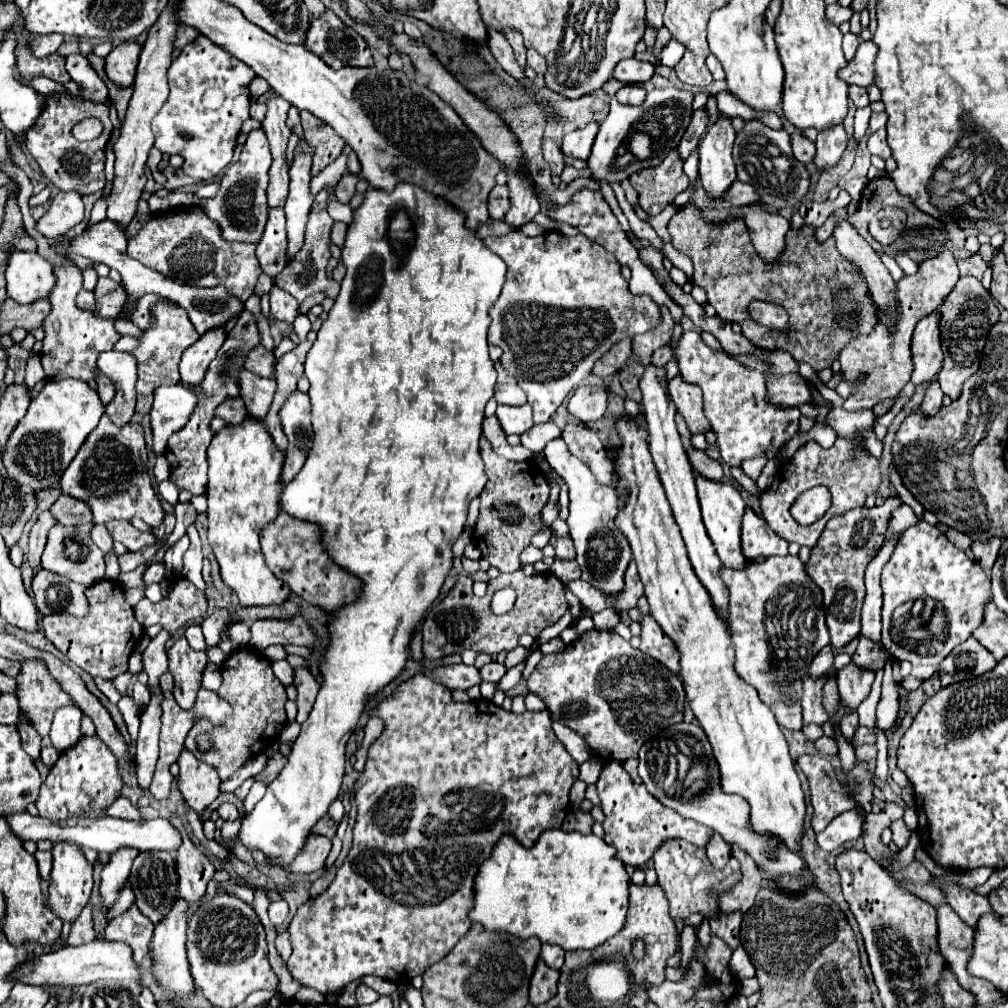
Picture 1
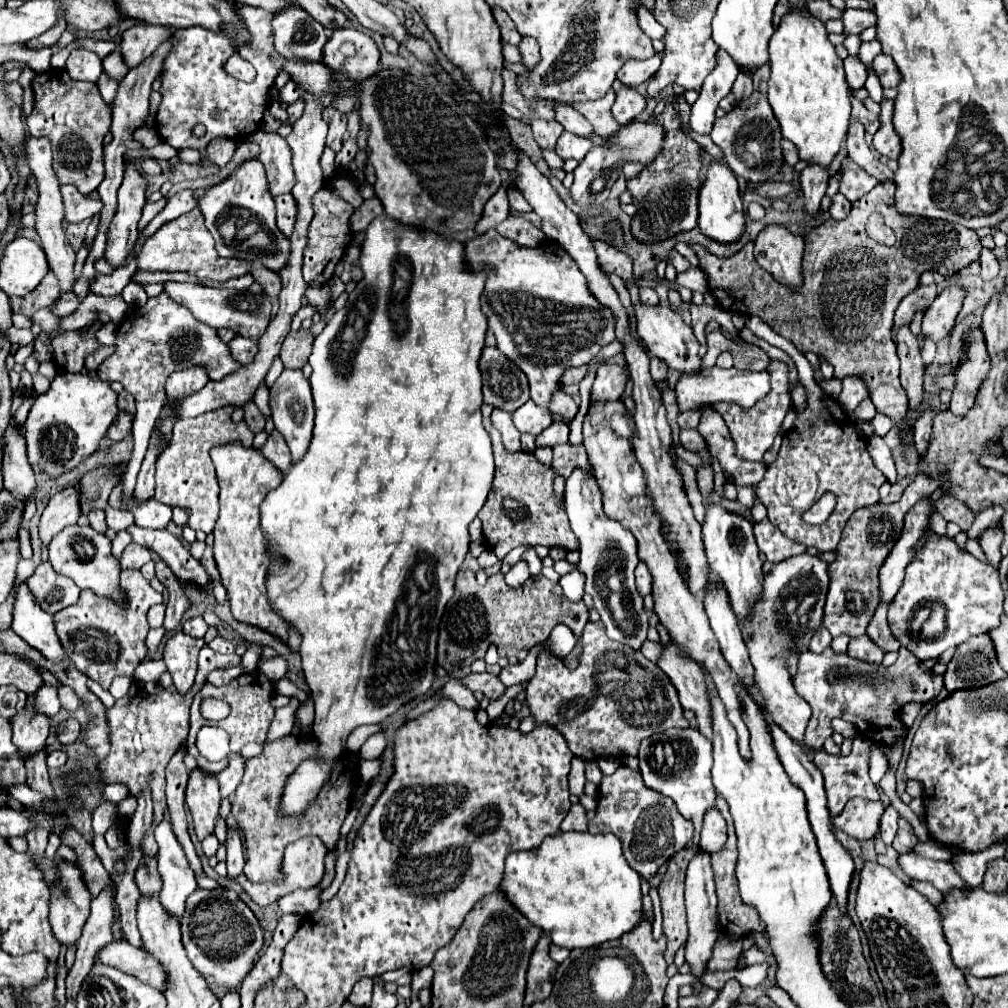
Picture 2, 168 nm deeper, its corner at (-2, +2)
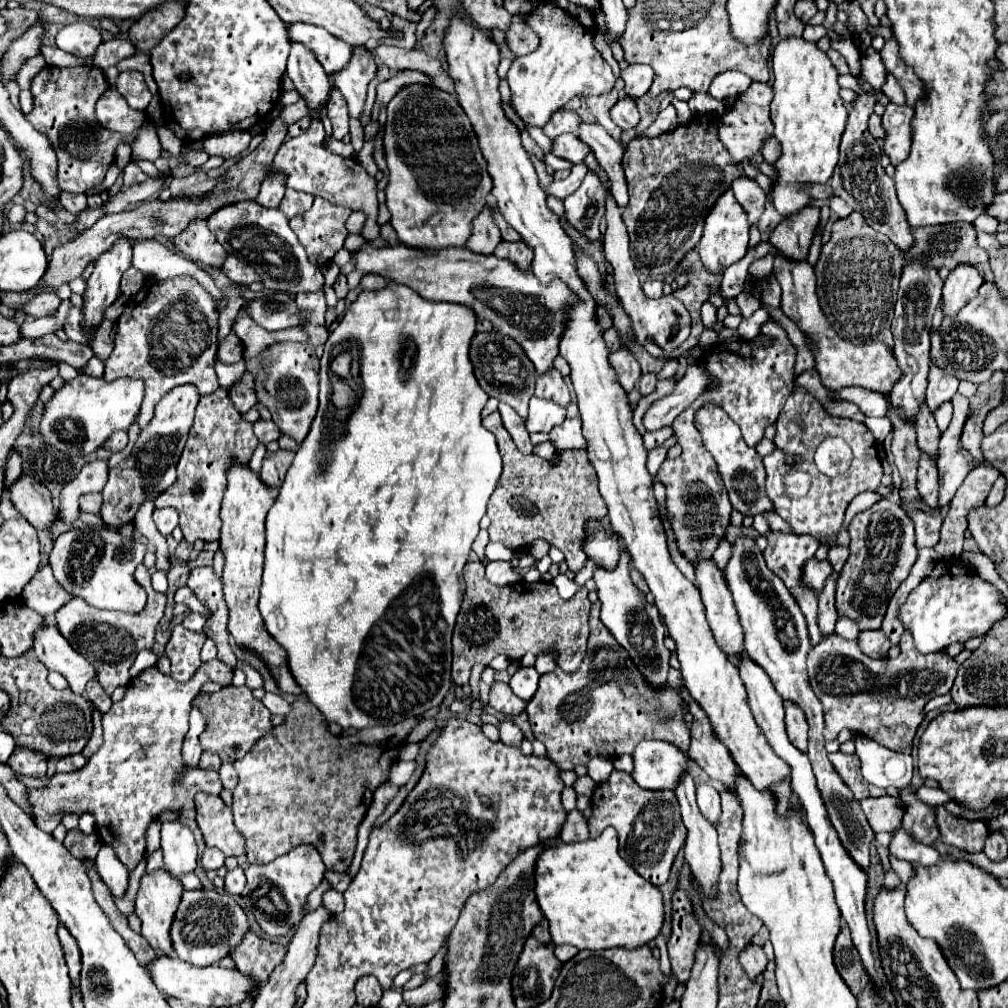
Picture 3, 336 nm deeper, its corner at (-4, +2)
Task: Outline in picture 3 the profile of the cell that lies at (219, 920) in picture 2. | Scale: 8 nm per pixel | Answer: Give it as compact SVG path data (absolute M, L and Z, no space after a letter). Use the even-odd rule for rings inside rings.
M194 890L182 894L182 902L172 924L172 944L180 960L186 960L194 966L210 966L228 956L228 952L244 940L248 930L248 916L234 896L222 890Z

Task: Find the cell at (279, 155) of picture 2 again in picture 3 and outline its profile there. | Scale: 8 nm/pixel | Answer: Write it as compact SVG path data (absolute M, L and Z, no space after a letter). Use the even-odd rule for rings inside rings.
M276 172L262 182L262 188L260 188L260 194L256 200L258 200L258 204L276 208L284 196L284 190L286 190L286 178L282 172Z

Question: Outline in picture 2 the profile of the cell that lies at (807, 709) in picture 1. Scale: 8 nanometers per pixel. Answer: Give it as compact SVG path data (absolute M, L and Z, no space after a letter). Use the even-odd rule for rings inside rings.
M904 646L898 650L898 660L892 666L870 664L866 660L854 660L852 656L838 654L832 648L824 652L802 652L798 662L798 674L794 678L796 692L812 706L812 718L806 728L806 744L822 748L824 740L834 734L832 718L848 720L856 730L876 744L894 746L906 736L906 726L900 712L910 702L930 702L944 688L944 678L932 670L922 668L922 662Z

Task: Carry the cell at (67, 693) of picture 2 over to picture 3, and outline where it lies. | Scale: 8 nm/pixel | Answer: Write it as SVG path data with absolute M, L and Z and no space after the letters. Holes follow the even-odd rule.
M40 626L34 632L32 650L48 670L56 670L68 680L74 694L82 694L86 682L96 674L92 664L84 662L84 658L64 640L56 626Z

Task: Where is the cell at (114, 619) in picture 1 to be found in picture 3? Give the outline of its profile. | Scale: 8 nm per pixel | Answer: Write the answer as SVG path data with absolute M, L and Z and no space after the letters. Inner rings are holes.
M140 564L134 572L136 582L146 590L148 602L144 610L138 614L124 614L124 612L108 612L90 606L82 598L72 598L60 612L56 612L56 626L62 632L62 636L70 642L70 646L82 654L94 668L96 668L96 680L106 690L106 694L112 694L116 686L126 686L130 682L130 666L134 664L138 652L142 648L154 646L154 634L156 626L164 614L166 606L166 594L160 594L150 584L150 572L144 564Z

